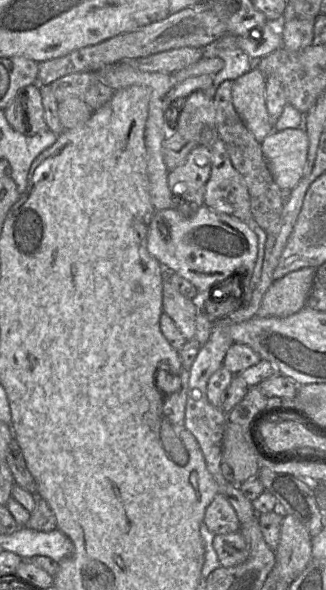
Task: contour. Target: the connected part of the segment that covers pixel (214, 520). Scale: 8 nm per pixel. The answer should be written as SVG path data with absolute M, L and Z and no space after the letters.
M219 492L207 507L203 523L215 535L234 533L241 527L235 509Z

